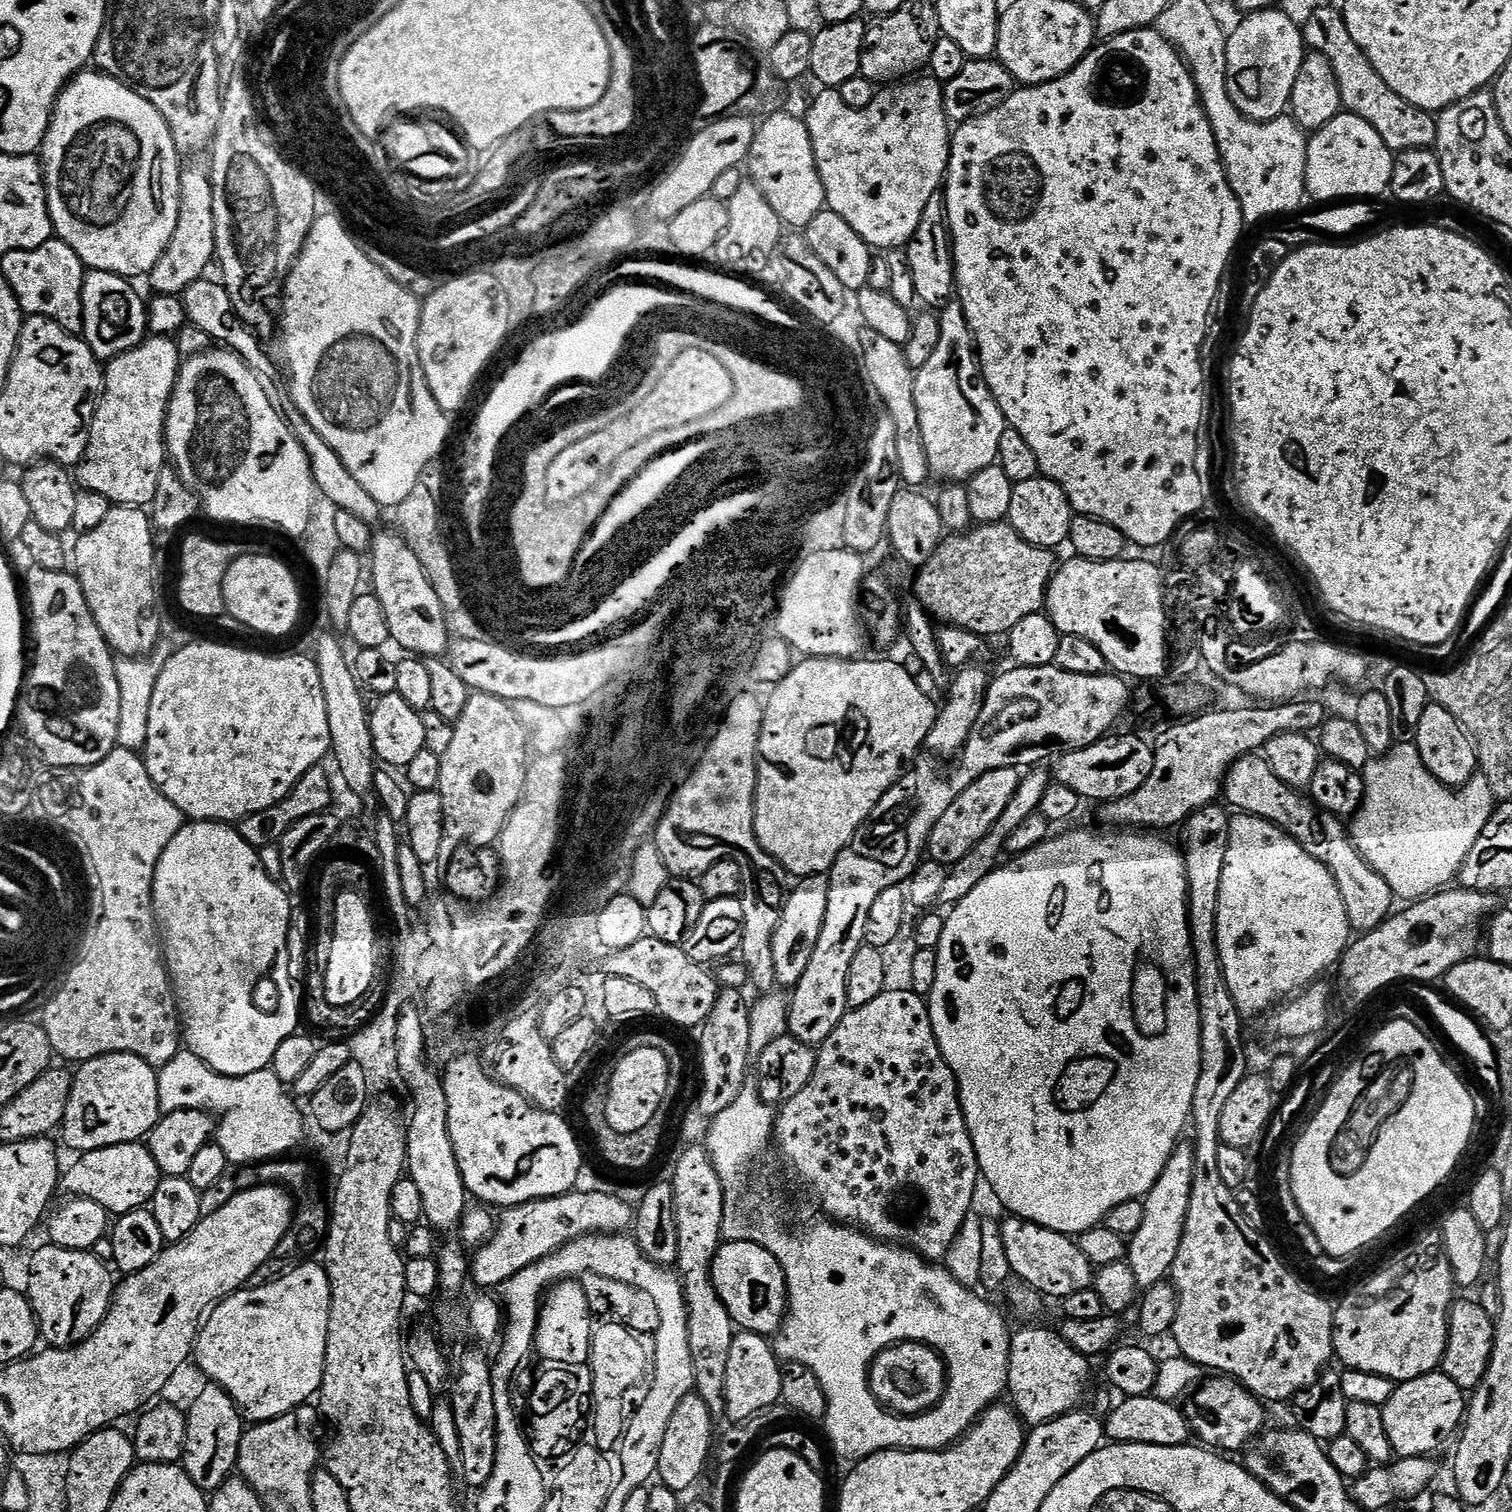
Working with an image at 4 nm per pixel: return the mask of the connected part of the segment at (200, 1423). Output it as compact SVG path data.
M205 1383L205 1388L186 1408L186 1442L182 1467L188 1477L206 1494L217 1492L229 1476L237 1471L236 1459L240 1449L240 1440L246 1431L242 1413L228 1395L217 1384Z

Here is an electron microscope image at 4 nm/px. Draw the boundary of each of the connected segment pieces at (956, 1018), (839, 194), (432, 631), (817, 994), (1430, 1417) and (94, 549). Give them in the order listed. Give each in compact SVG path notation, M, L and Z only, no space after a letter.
M1100 830L1104 832L1064 832L1061 836L1053 835L1043 840L1038 846L1011 857L1009 864L1001 863L966 898L962 898L947 913L942 938L936 949L938 958L938 978L934 978L934 990L927 996L930 1022L936 1035L938 1046L956 1076L956 1083L960 1085L960 1105L964 1108L964 1121L968 1123L968 1133L974 1142L976 1157L980 1163L983 1179L988 1180L990 1187L996 1191L996 1196L1009 1208L1013 1217L1029 1220L1038 1226L1046 1226L1055 1232L1062 1232L1065 1236L1079 1237L1080 1233L1098 1228L1103 1225L1105 1218L1114 1210L1114 1206L1122 1206L1122 1202L1138 1200L1148 1195L1148 1192L1158 1182L1158 1174L1166 1166L1176 1145L1181 1143L1184 1127L1190 1124L1194 1086L1198 1086L1198 1074L1202 1070L1204 1048L1200 1045L1200 1007L1198 1006L1198 990L1196 989L1196 961L1192 951L1192 934L1190 932L1190 877L1188 866L1184 862L1181 849L1175 843L1167 844L1159 840L1156 834L1141 834L1136 830Z
M920 74L881 87L874 102L862 110L846 106L837 89L824 88L813 98L806 123L818 174L822 178L827 211L838 214L838 218L846 218L869 248L903 249L914 230L918 230L918 222L922 222L926 202L938 195L948 173L952 146L950 121L944 109L944 85L930 74Z
M377 531L370 545L371 591L386 610L386 623L390 625L391 643L405 648L405 653L417 658L440 658L449 651L450 633L448 617L434 592L430 578L424 573L422 562L407 545L399 531Z
M930 756L926 758L919 757L914 766L914 784L916 785L916 796L918 798L914 808L914 814L911 816L907 826L904 826L908 833L908 843L910 849L907 857L899 868L892 868L858 856L849 850L840 852L838 858L832 864L828 871L828 890L826 902L826 917L822 926L822 933L818 936L818 945L814 948L813 957L810 965L806 966L806 972L803 978L794 985L791 989L790 1003L788 1006L788 1032L796 1036L802 1042L819 1046L824 1043L826 1038L830 1038L830 1034L834 1034L834 1028L838 1026L838 1022L842 1022L842 1018L849 1012L848 999L846 998L846 982L849 981L850 963L854 960L858 950L864 944L866 921L870 916L870 909L874 906L874 901L883 891L899 887L903 885L916 866L920 864L924 856L924 851L927 845L928 836L932 833L934 826L938 824L939 819L945 812L940 812L940 798L944 798L944 786L948 786L952 790L952 778L956 776L956 767L951 765L940 770L936 764L937 761Z
M1443 1371L1427 1372L1425 1376L1397 1383L1390 1402L1386 1402L1383 1409L1382 1422L1386 1422L1386 1438L1390 1438L1393 1453L1400 1458L1432 1458L1448 1439L1451 1441L1461 1431L1466 1419L1466 1392L1450 1382Z
M112 506L96 530L91 530L76 540L74 574L80 580L82 594L86 594L86 602L94 614L94 622L98 622L98 630L102 630L109 648L120 658L143 658L151 654L162 640L160 616L156 613L158 584L151 578L156 550L153 535L152 521L143 507Z

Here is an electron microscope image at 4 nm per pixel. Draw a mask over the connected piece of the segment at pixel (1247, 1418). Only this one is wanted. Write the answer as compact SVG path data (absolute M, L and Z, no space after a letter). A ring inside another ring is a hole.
M1231 1378L1205 1379L1191 1393L1188 1405L1183 1405L1182 1411L1188 1418L1195 1439L1201 1445L1224 1454L1236 1454L1247 1449L1261 1432L1265 1431L1264 1408L1259 1396L1248 1391L1239 1380Z

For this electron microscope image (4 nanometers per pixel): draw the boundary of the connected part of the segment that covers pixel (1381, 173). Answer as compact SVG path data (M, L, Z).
M1341 110L1326 126L1315 129L1308 136L1306 150L1307 195L1320 202L1338 202L1355 198L1372 198L1389 191L1394 153L1382 142L1378 130L1358 118L1353 112Z

